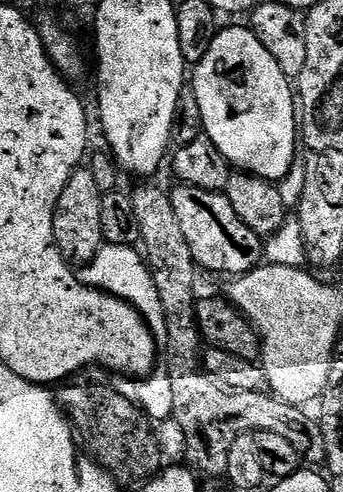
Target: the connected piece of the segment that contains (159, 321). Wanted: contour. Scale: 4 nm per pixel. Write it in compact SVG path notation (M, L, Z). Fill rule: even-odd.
M106 244L86 266L80 267L79 277L87 286L103 291L124 302L129 302L145 318L150 332L158 340L167 339L167 320L163 312L163 300L159 300L157 285L149 263L137 246Z

